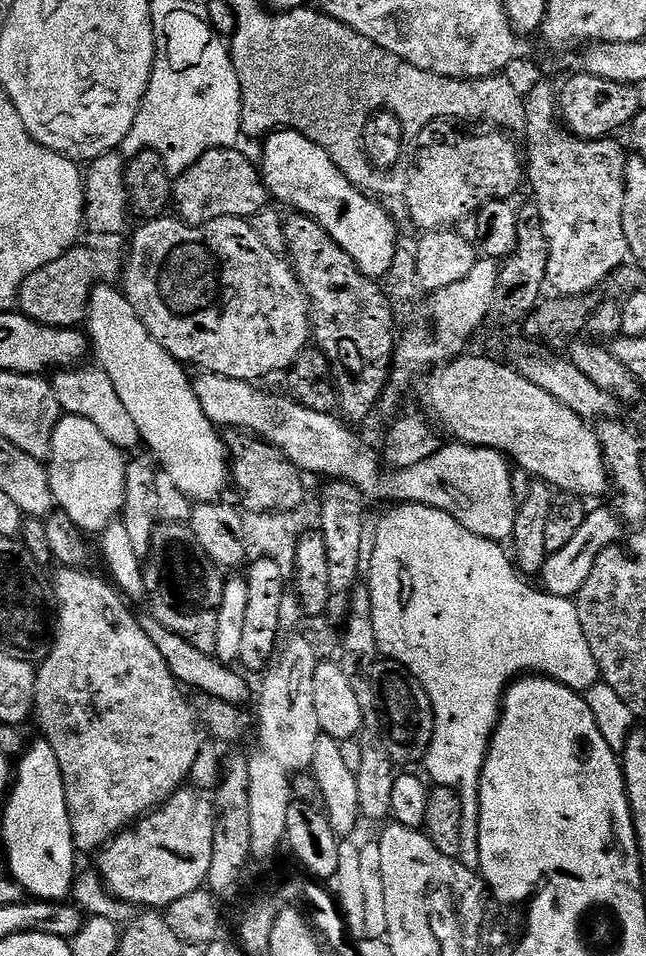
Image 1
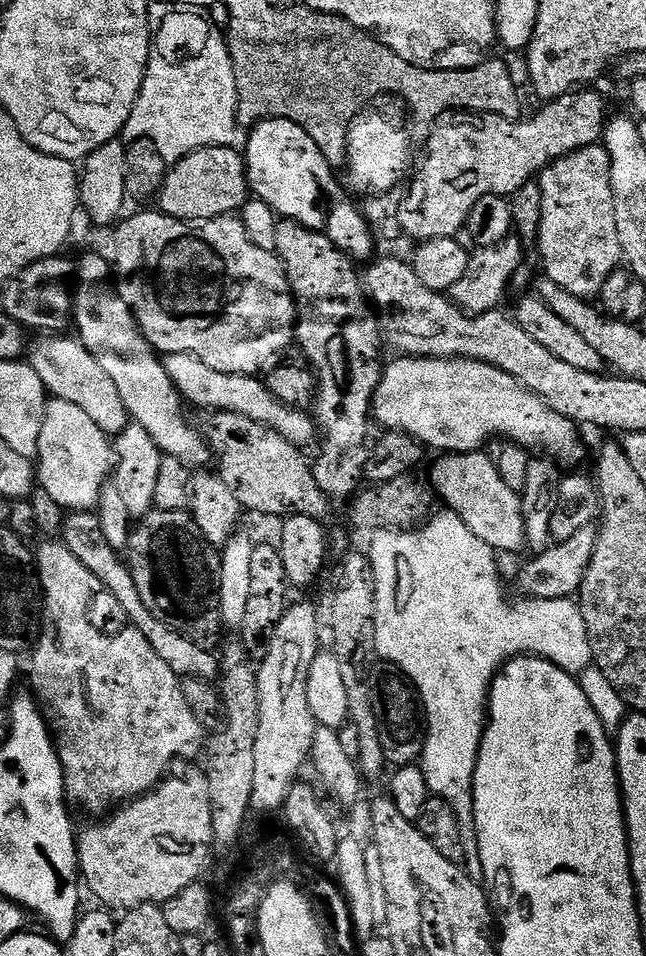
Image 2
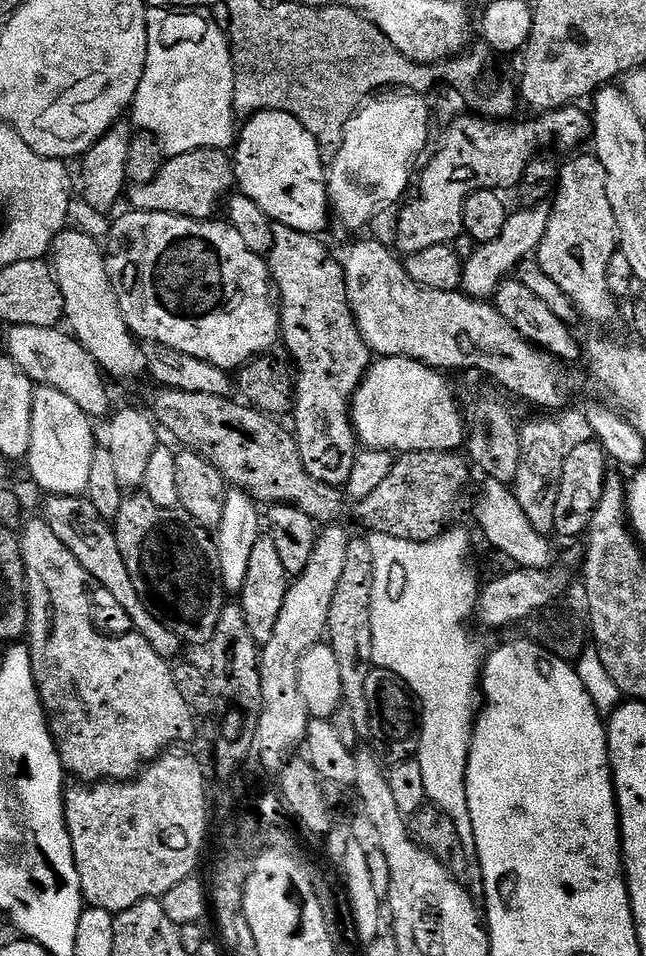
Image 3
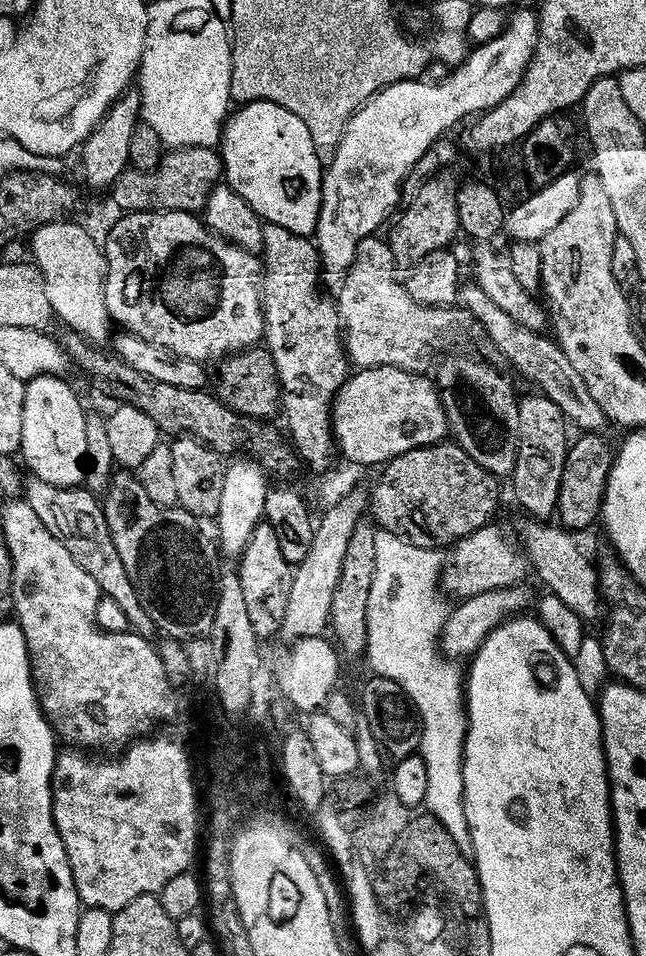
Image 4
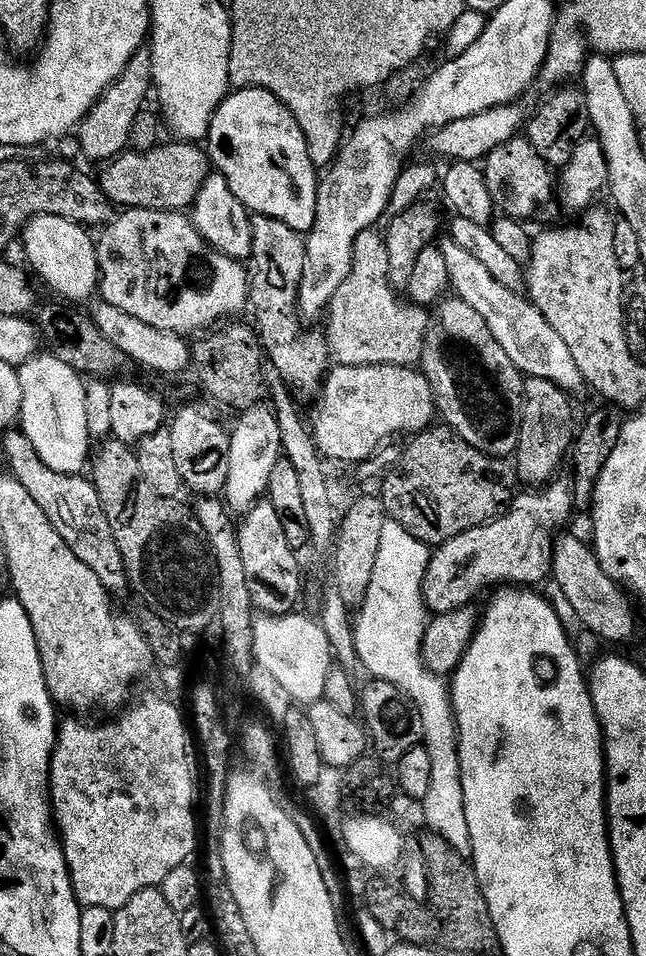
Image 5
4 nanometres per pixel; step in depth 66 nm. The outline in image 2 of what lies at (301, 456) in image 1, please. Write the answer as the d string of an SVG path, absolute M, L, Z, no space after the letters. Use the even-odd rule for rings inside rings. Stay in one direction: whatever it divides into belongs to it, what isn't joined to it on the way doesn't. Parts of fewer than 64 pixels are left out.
M185 356L179 361L180 372L172 372L172 381L180 390L180 395L189 405L196 408L208 408L212 412L233 412L242 414L242 418L251 418L254 422L262 422L262 426L270 426L270 430L278 430L282 438L291 444L305 446L318 436L316 421L307 411L292 408L268 389L263 379L242 374L222 374L222 370L214 370L193 356ZM481 450L478 452L458 452L455 454L444 454L439 457L440 461L432 468L432 484L430 480L430 488L437 497L444 499L443 507L450 512L456 512L458 518L462 518L462 522L466 522L466 526L470 526L470 530L474 530L474 534L478 534L478 538L482 538L482 542L486 542L486 546L490 546L497 553L503 552L520 552L525 551L528 539L526 538L526 530L524 529L524 506L521 497L514 490L510 490L509 486L502 480L502 475L499 474L499 468L496 465L495 459L491 455L487 456L487 451Z

